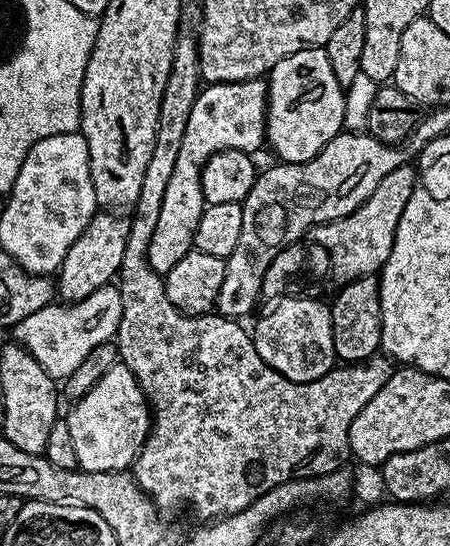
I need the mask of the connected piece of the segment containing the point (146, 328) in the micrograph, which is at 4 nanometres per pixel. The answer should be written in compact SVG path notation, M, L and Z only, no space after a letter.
M185 25L177 32L171 73L159 105L155 149L151 149L151 161L143 172L143 186L139 188L137 202L131 208L127 249L123 249L123 261L117 271L116 282L121 288L123 313L119 317L115 342L120 362L137 378L151 412L149 436L133 460L133 480L162 513L189 510L194 511L201 521L216 521L247 509L247 505L263 497L263 493L292 479L314 479L317 475L342 470L346 466L345 458L348 460L351 455L351 421L355 421L355 417L359 417L359 409L363 409L363 405L367 405L367 401L371 401L371 397L387 385L395 363L378 353L361 363L334 366L333 370L315 381L292 383L271 369L263 357L259 357L253 344L254 336L248 335L238 320L220 313L188 315L171 305L165 292L164 278L157 275L147 261L147 245L151 245L151 236L159 221L163 192L175 170L191 105L195 105L197 92L202 86L197 31Z

